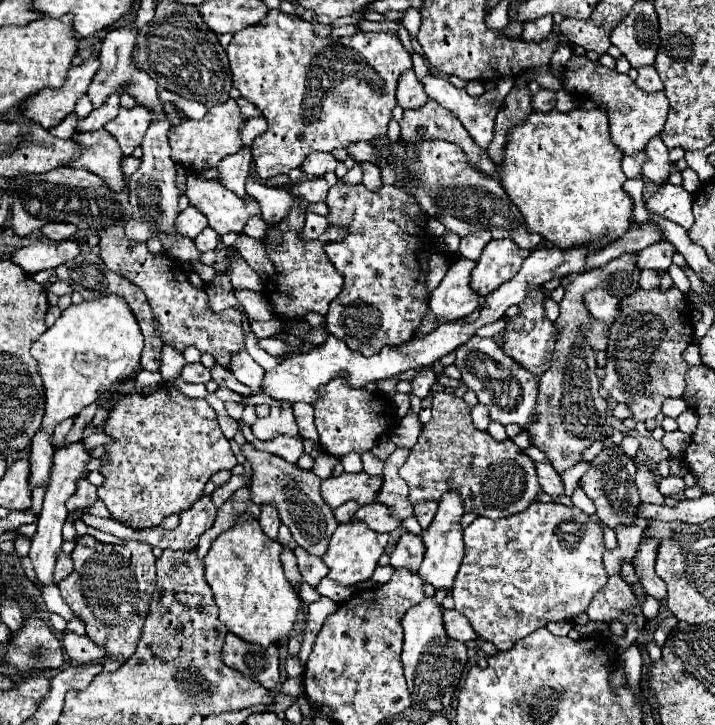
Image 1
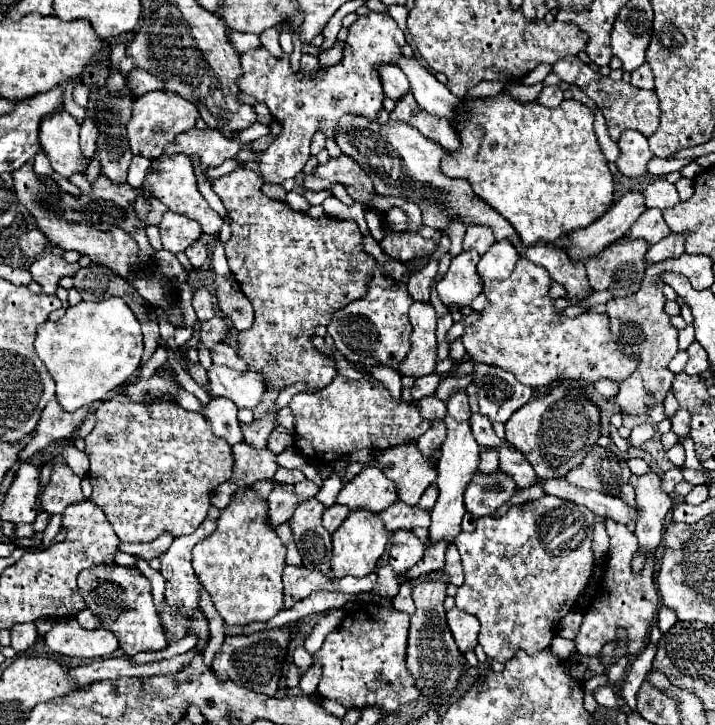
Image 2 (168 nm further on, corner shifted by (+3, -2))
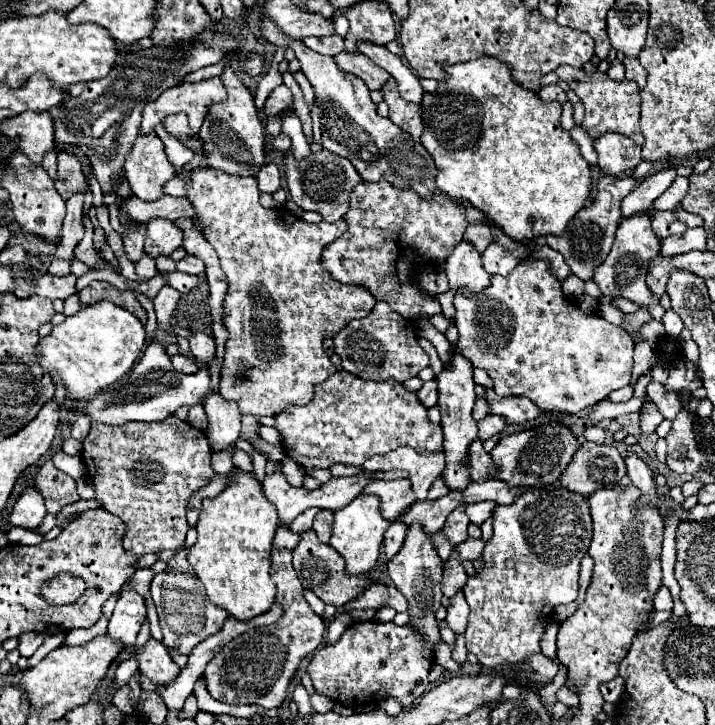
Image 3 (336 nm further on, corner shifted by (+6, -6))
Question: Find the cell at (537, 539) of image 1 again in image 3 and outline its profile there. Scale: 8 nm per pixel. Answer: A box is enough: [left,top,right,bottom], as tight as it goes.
[464,485,592,669]

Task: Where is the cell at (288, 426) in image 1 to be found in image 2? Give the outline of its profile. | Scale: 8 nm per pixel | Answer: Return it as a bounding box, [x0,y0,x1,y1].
[211,167,375,419]

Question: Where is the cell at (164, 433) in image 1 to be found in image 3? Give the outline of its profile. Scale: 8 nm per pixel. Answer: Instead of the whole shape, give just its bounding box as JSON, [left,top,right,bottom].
[82,419,214,555]

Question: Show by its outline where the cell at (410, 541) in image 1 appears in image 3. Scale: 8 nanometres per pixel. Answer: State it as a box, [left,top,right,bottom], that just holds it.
[384,521,406,559]

